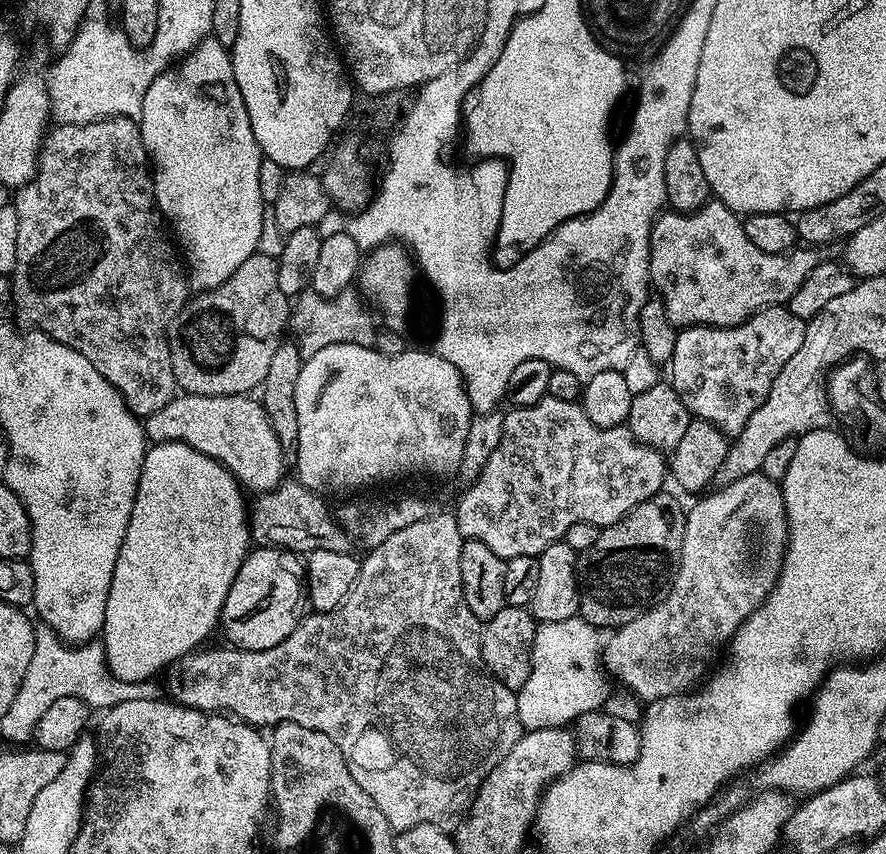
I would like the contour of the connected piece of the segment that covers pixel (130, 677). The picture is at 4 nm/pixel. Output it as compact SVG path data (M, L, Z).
M182 441L162 444L152 444L148 451L144 453L144 461L142 462L142 474L138 478L138 494L134 498L134 510L130 514L130 526L126 526L126 538L122 538L122 546L118 554L118 562L114 562L114 578L110 582L110 594L106 598L106 618L104 619L104 631L102 633L102 643L105 650L105 660L108 663L110 671L114 677L121 679L122 682L136 683L143 680L151 680L158 677L160 672L163 673L169 666L179 662L187 652L195 652L205 643L204 639L211 634L212 631L217 631L220 615L222 614L222 606L226 602L226 594L230 594L230 586L234 586L234 578L238 578L238 570L242 566L242 562L248 556L250 545L253 543L252 530L250 527L250 508L246 503L244 504L244 496L246 497L245 489L242 487L239 480L232 475L230 470L226 470L224 466L218 463L214 458L210 458L190 447L189 444L184 444Z

